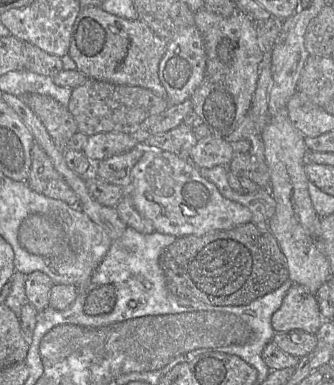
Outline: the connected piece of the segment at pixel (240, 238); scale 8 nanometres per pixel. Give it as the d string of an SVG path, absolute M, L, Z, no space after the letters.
M253 222L240 224L229 230L219 230L209 232L201 236L189 235L177 238L172 244L167 246L161 253L159 258L160 267L163 270L166 286L170 293L191 300L197 300L206 304L216 306L244 306L252 301L279 289L289 279L288 263L285 255L279 247L279 244L270 231L269 227L257 226Z

